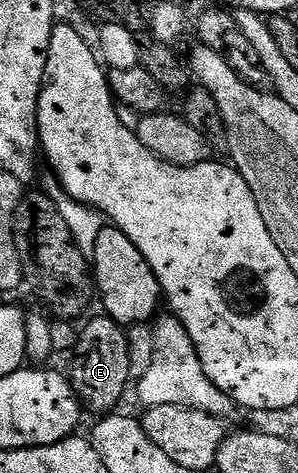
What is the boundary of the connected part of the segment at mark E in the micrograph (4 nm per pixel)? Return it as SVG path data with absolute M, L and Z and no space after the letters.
M98 315L79 333L75 341L75 358L69 368L71 386L79 395L80 406L91 413L111 413L119 405L119 400L127 393L127 384L133 381L129 367L129 347L127 346L127 329L106 315Z

